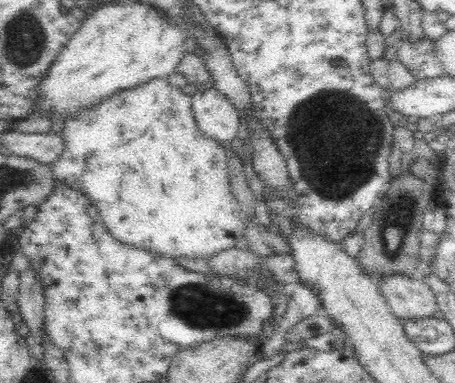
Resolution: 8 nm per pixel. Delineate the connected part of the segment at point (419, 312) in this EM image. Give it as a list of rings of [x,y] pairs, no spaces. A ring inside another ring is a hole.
[[[403,274],[385,276],[377,281],[387,306],[400,320],[433,317],[438,310],[433,291],[423,281]]]

